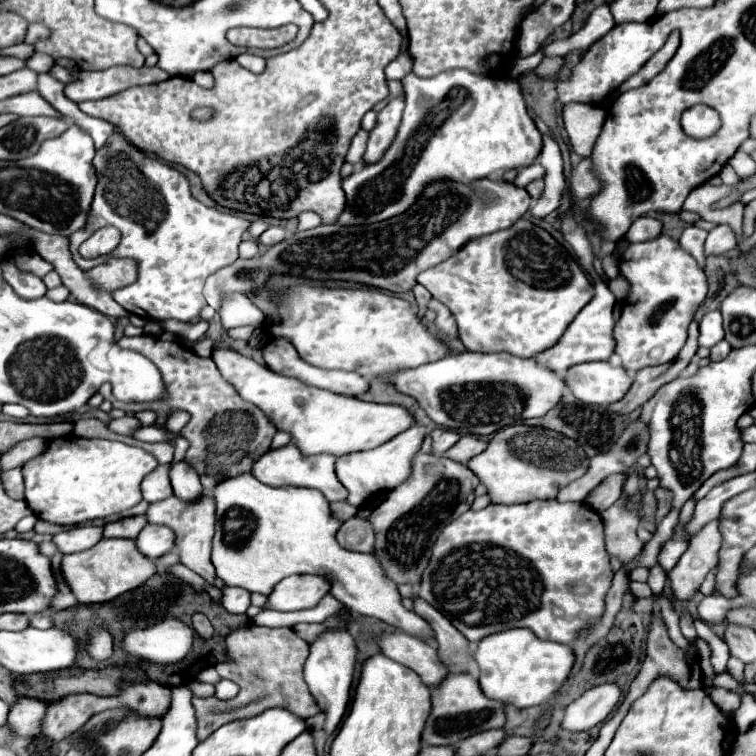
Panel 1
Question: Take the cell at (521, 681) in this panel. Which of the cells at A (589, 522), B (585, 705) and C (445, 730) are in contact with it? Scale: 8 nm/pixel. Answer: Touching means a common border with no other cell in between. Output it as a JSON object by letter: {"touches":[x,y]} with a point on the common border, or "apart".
{"A":{"touches":[530,630]},"B":"apart","C":{"touches":[486,695]}}

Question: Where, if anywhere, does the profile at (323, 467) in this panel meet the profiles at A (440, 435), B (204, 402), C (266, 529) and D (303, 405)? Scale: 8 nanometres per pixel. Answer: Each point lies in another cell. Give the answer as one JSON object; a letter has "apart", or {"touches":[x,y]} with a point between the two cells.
{"A":"apart","B":{"touches":[258,459]},"C":{"touches":[292,486]},"D":{"touches":[311,454]}}

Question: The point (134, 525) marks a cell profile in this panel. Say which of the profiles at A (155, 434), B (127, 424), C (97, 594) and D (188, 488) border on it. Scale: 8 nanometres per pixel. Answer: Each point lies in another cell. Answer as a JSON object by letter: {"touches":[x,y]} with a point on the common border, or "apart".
{"A":"apart","B":"apart","C":{"touches":[119,537]},"D":"apart"}

